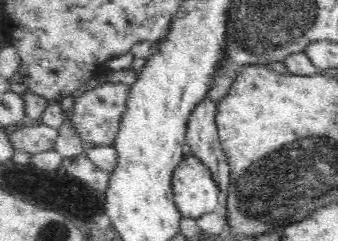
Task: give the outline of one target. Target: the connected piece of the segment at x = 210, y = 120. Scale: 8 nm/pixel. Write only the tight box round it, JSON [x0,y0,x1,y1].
[185,98,230,207]

